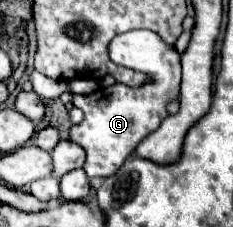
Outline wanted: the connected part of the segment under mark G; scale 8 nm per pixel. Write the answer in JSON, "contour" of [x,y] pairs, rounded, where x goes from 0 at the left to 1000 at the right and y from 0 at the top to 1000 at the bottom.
{"contour":[[[562,132],[536,150],[494,159],[468,203],[468,247],[494,282],[597,308],[631,326],[648,352],[554,388],[536,370],[485,370],[468,388],[425,388],[416,405],[382,423],[313,414],[296,396],[296,370],[279,352],[219,352],[167,317],[142,317],[124,335],[142,370],[142,405],[167,423],[245,423],[270,405],[296,405],[313,423],[313,467],[348,476],[365,520],[348,546],[305,555],[296,617],[339,634],[373,670],[373,705],[356,722],[356,749],[382,784],[468,784],[485,775],[519,722],[562,687],[579,643],[648,581],[682,564],[700,520],[717,511],[717,458],[734,441],[768,432],[768,229],[742,194],[717,194],[691,159],[665,159],[648,132]]]}

